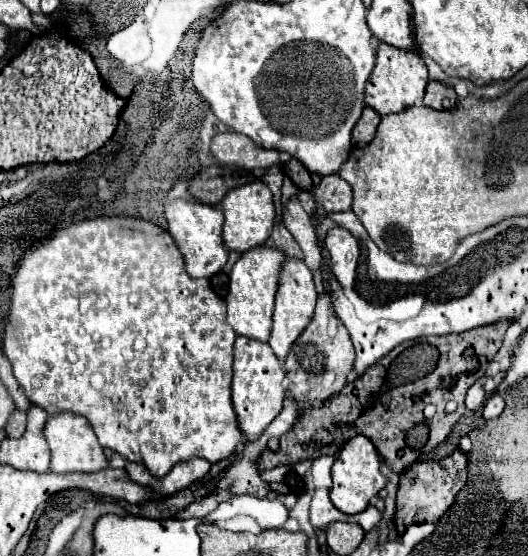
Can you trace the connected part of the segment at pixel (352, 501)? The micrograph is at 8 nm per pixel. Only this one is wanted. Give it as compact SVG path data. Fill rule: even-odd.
M355 436L349 440L343 450L339 452L331 476L333 476L333 486L331 486L331 502L335 508L339 508L345 514L357 514L363 512L365 506L369 506L371 498L377 496L377 492L385 486L385 476L381 474L381 458L375 450L375 446L369 442L365 436Z

